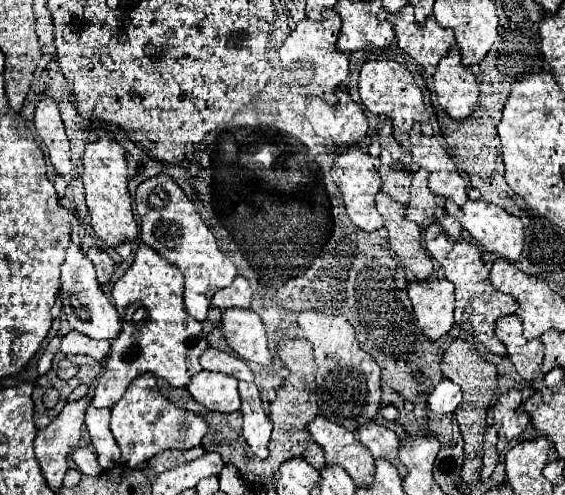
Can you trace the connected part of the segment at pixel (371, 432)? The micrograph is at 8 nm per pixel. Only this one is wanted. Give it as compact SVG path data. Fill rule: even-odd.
M369 421L369 423L361 425L357 433L359 433L361 443L371 451L371 455L375 459L383 457L383 459L391 461L397 467L401 477L407 475L407 469L403 469L403 465L399 461L399 455L397 455L397 451L399 451L399 437L391 429L387 429L385 425L377 425L377 423Z

